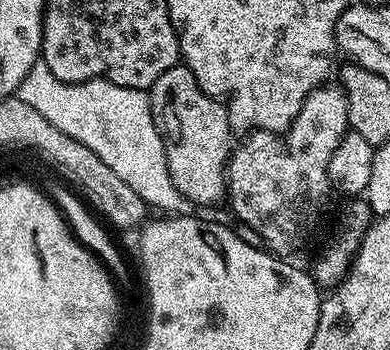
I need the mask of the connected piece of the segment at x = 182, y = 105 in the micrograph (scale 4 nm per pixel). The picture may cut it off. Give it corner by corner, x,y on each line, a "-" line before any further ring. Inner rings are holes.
182,64
169,68
169,72
161,72
149,91
153,124
157,124
157,132
165,148
165,160
169,164
169,174
177,190
196,207
211,206
214,202
224,201
227,192
227,159
233,149
231,134
233,127
231,115
226,105
218,98
211,98
197,84
193,72

